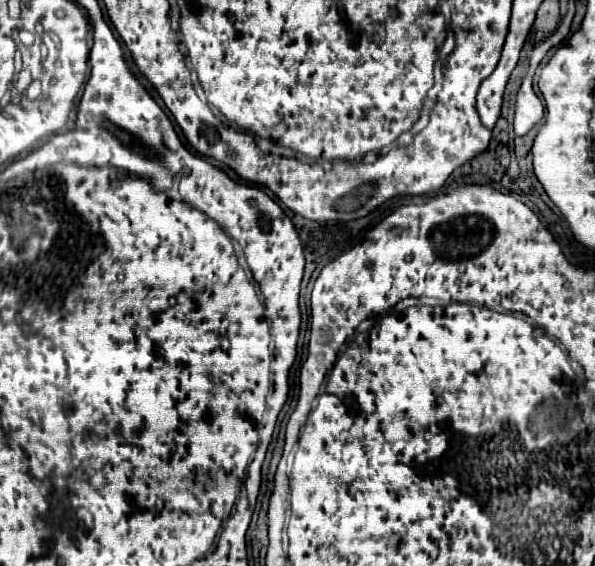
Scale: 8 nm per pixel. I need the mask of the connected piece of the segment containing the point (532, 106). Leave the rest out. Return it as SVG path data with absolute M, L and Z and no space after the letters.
M526 76L522 80L518 100L516 100L516 116L514 116L514 132L516 136L528 134L538 122L542 122L544 106L533 90L534 76Z

